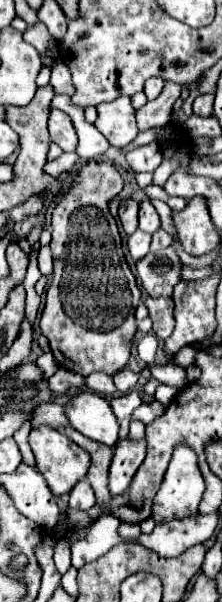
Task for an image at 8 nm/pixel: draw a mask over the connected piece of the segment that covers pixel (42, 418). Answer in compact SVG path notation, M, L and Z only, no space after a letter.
M42 403L36 407L34 411L34 419L32 419L32 427L40 427L40 425L50 425L52 429L62 429L68 425L68 419L64 415L62 405L58 403Z

